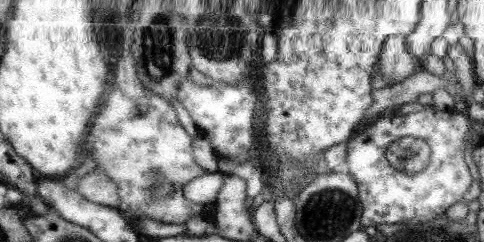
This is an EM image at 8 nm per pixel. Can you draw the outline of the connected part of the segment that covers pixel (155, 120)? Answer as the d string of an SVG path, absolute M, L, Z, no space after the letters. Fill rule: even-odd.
M116 82L108 88L100 105L100 113L92 120L92 125L83 139L86 157L94 160L94 172L103 173L118 188L117 209L131 216L146 216L162 223L185 224L195 215L205 215L204 205L198 205L184 198L184 187L190 180L210 171L203 170L195 160L193 138L188 135L178 121L177 112L169 99L154 95L146 90L146 95L136 101L128 97ZM155 175L163 175L170 181L174 191L166 199L153 202L148 191L155 181Z

